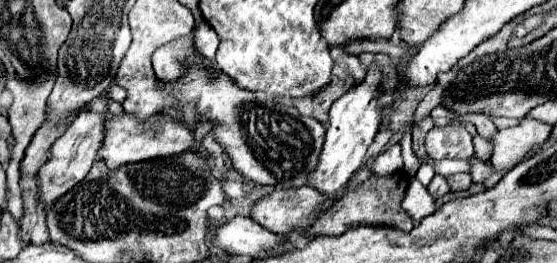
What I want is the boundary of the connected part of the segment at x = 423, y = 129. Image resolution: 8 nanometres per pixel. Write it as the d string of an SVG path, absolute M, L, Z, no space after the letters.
M427 117L427 119L423 119L421 123L415 123L415 125L413 125L413 153L415 153L419 159L423 159L423 161L429 159L429 155L427 155L427 151L425 151L425 135L429 133L431 127L433 127L431 117Z

